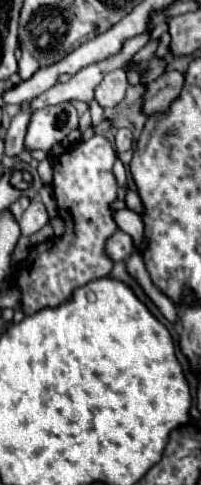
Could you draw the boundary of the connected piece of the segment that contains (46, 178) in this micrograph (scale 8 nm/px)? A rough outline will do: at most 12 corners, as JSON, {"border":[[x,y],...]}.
{"border":[[46,158],[38,164],[39,176],[45,185],[52,183],[53,167]]}

